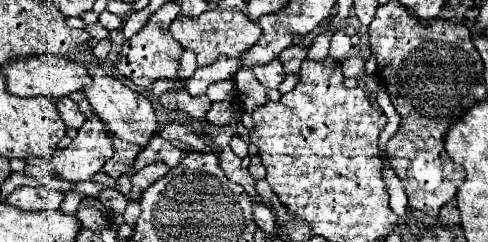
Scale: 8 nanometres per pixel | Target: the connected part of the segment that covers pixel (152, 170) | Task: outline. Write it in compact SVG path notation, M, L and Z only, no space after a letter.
M154 162L154 164L148 164L144 166L142 170L138 170L132 178L132 190L130 190L130 200L136 200L140 198L140 194L150 186L154 184L158 178L162 178L170 168L164 164L164 162Z

